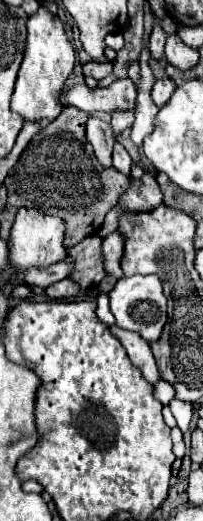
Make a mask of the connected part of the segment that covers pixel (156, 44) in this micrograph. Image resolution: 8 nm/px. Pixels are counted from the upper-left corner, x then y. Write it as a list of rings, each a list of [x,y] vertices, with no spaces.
[[[155,17],[155,27],[151,31],[151,37],[149,37],[149,49],[151,49],[151,57],[155,61],[161,61],[163,59],[163,45],[165,45],[165,39],[167,39],[167,33],[161,29],[159,25],[159,19]]]

